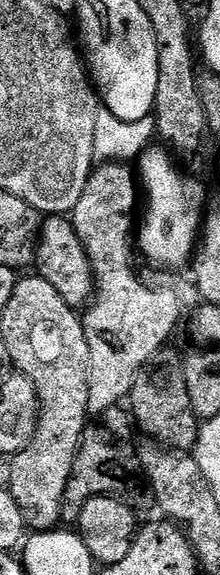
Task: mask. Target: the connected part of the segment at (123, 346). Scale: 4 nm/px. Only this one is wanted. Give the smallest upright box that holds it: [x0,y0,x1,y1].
[70,163,180,416]

